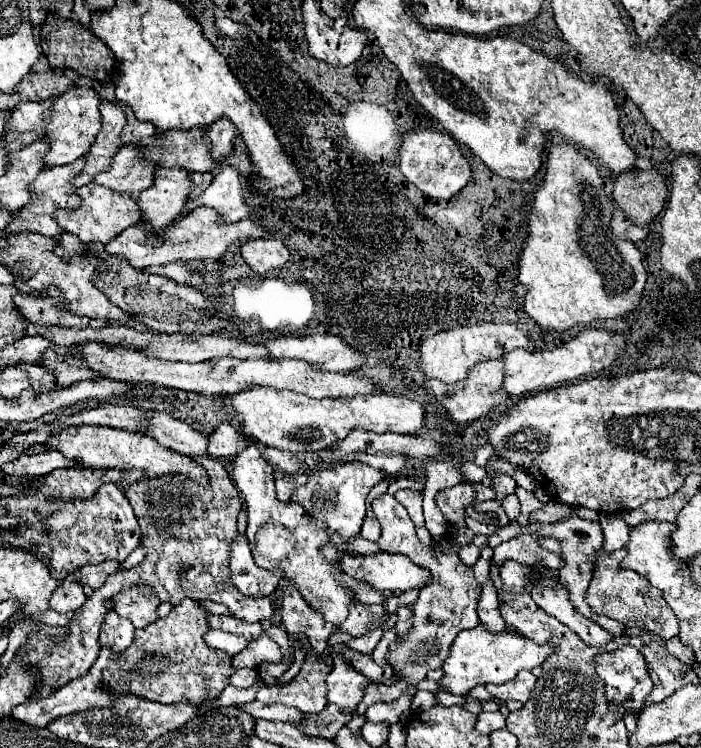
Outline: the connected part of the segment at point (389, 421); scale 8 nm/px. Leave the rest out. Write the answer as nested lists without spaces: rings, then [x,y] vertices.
[[[252,388],[248,392],[238,392],[230,398],[228,406],[230,416],[236,418],[242,426],[240,430],[252,440],[286,450],[292,454],[314,454],[324,448],[334,446],[338,440],[344,440],[352,430],[370,430],[370,432],[394,432],[394,434],[416,434],[424,424],[424,408],[404,396],[392,394],[366,394],[352,398],[320,398],[302,396],[290,390],[276,388]]]

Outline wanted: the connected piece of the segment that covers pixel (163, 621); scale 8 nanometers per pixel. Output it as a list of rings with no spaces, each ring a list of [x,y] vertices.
[[[192,598],[182,600],[168,616],[158,618],[154,624],[148,624],[142,630],[136,630],[134,642],[122,654],[102,648],[88,674],[72,680],[44,700],[30,700],[14,708],[14,720],[44,728],[54,718],[66,716],[70,712],[82,712],[82,708],[92,706],[108,706],[110,696],[106,690],[116,694],[136,694],[160,704],[176,704],[180,700],[204,702],[214,696],[218,698],[228,686],[228,678],[234,668],[230,654],[210,650],[204,644],[202,636],[208,630],[206,616],[208,614]]]

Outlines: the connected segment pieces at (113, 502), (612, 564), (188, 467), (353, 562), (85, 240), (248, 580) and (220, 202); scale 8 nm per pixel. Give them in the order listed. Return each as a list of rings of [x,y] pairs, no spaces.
[[[104,484],[92,498],[80,502],[64,502],[62,510],[56,510],[42,520],[50,544],[50,566],[56,572],[70,574],[84,564],[96,564],[104,560],[126,560],[140,546],[140,526],[130,508],[130,502],[118,486]]]
[[[620,548],[620,550],[614,550],[612,554],[600,556],[596,570],[594,570],[594,578],[586,590],[588,606],[598,616],[608,616],[612,620],[618,620],[626,628],[640,626],[644,630],[650,630],[650,632],[662,636],[664,640],[676,636],[678,634],[678,620],[674,618],[674,612],[664,602],[662,590],[654,588],[646,578],[638,576],[638,572],[620,568],[620,562],[624,556],[626,556],[626,548]]]
[[[78,426],[78,428],[62,428],[60,432],[54,432],[46,442],[46,450],[58,450],[68,460],[74,460],[78,466],[90,466],[90,468],[136,468],[142,470],[146,476],[160,476],[168,472],[182,472],[188,474],[198,484],[208,484],[208,476],[204,468],[198,468],[198,464],[170,448],[160,446],[152,436],[142,432],[128,432],[118,428],[106,428],[106,426]]]
[[[376,552],[370,556],[342,556],[342,570],[376,590],[412,590],[430,582],[430,572],[410,562],[406,556]]]
[[[94,182],[78,188],[78,196],[82,200],[82,204],[70,212],[62,212],[58,210],[54,214],[54,218],[58,220],[58,226],[62,228],[62,232],[68,232],[68,234],[74,234],[80,238],[82,244],[92,244],[92,242],[110,242],[114,236],[118,236],[120,232],[124,232],[128,226],[134,226],[138,224],[138,216],[140,216],[140,210],[136,206],[136,202],[128,196],[128,194],[118,194],[118,192],[112,192],[104,186],[98,186]]]
[[[236,534],[230,542],[230,580],[246,596],[270,596],[284,580],[282,572],[264,570],[254,564],[250,542],[244,534]]]
[[[224,166],[224,168],[214,176],[212,184],[210,184],[198,198],[192,198],[190,204],[186,204],[186,212],[184,212],[182,216],[194,212],[194,208],[206,206],[206,208],[214,208],[214,210],[222,216],[222,220],[230,220],[230,222],[244,220],[244,206],[246,206],[246,204],[244,204],[244,198],[242,198],[244,190],[246,190],[246,180],[244,180],[244,176],[240,176],[240,174],[238,174],[234,168],[230,168],[230,166]]]

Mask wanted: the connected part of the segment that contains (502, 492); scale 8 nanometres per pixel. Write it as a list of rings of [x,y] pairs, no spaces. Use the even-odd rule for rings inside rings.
[[[496,474],[494,480],[492,480],[492,490],[496,492],[496,500],[500,500],[500,502],[502,502],[504,496],[514,494],[516,488],[518,488],[516,482],[508,474]]]

